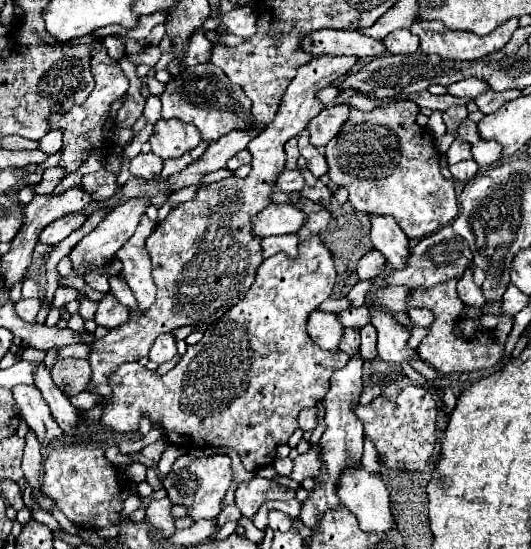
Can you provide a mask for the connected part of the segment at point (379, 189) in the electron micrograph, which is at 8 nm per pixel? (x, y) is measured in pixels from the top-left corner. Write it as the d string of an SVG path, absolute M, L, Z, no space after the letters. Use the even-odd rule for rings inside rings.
M413 101L383 103L373 111L359 111L351 107L349 119L341 125L337 137L325 145L325 159L329 163L329 179L349 191L349 201L355 209L367 215L391 215L409 239L421 239L451 223L459 209L453 191L453 181L445 179L439 169L439 151L435 139L425 127L417 125L419 107Z

